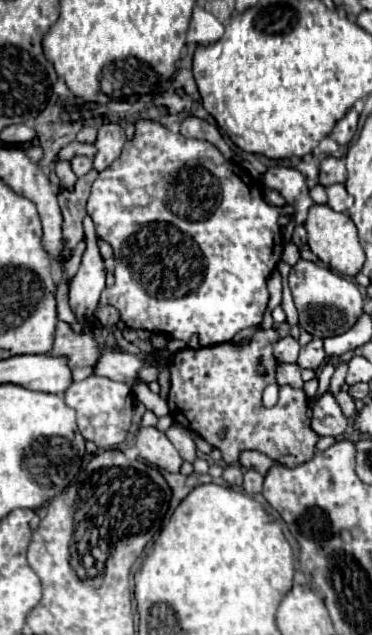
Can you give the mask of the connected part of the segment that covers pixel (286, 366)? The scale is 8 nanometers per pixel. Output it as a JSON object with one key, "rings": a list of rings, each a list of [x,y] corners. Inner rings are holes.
{"rings":[[[278,363],[276,365],[276,383],[290,385],[290,387],[302,387],[304,381],[300,377],[300,367],[294,363]]]}

